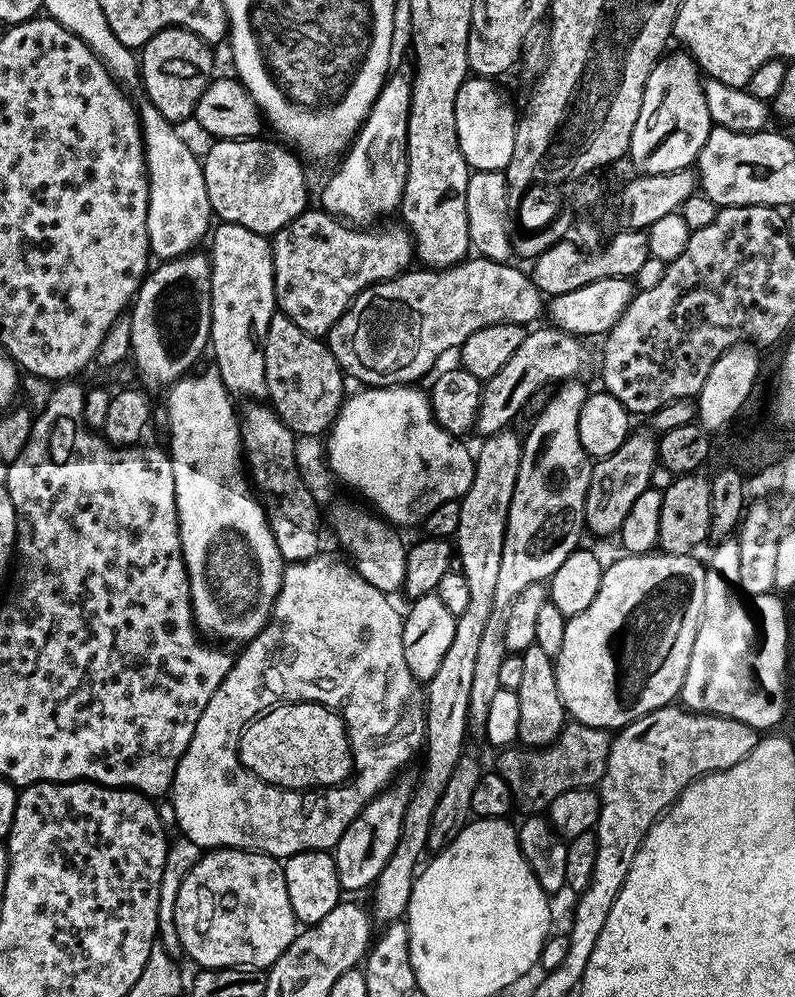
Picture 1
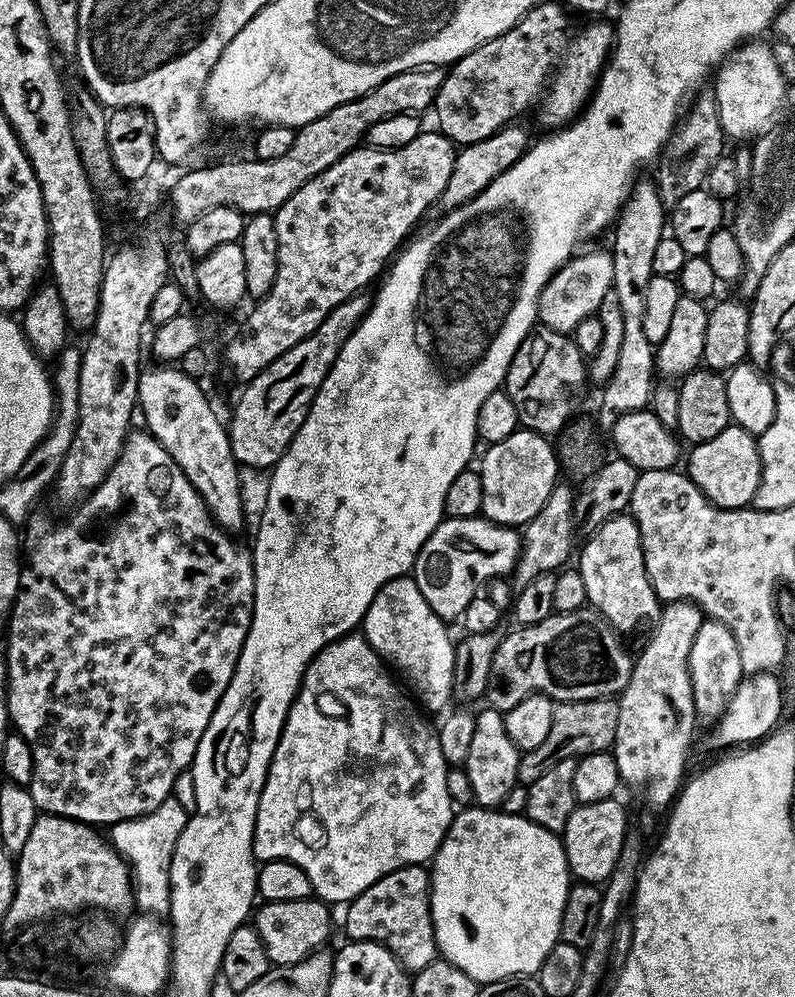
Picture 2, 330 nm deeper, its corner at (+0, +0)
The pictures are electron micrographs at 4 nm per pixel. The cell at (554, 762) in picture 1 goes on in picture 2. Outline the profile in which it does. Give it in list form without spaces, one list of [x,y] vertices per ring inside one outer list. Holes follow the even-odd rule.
[[[565,699],[557,703],[552,710],[550,731],[546,739],[534,750],[523,753],[518,766],[517,781],[527,786],[538,782],[550,766],[558,766],[563,760],[576,760],[586,754],[595,752],[607,752],[611,749],[614,738],[618,734],[618,710],[619,703],[615,699],[607,700],[570,700]]]

